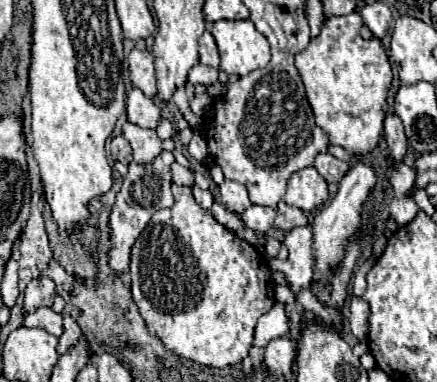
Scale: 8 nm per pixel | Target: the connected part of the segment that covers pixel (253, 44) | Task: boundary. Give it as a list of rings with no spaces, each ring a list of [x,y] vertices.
[[[218,20],[212,24],[210,34],[218,44],[220,70],[224,70],[230,76],[246,76],[252,70],[264,68],[270,62],[268,40],[254,28],[250,20]]]

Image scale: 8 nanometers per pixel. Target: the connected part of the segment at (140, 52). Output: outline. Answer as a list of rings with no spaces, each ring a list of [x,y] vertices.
[[[136,46],[130,56],[130,80],[134,86],[138,86],[146,96],[156,96],[156,78],[154,78],[154,56],[150,50]]]

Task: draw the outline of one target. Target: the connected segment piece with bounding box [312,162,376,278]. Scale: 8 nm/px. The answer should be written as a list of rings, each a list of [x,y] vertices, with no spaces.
[[[358,162],[338,184],[338,194],[336,198],[318,212],[318,216],[314,218],[314,258],[316,258],[316,274],[314,278],[322,278],[324,274],[330,274],[330,270],[340,264],[340,260],[344,258],[344,246],[348,242],[348,238],[360,228],[360,212],[362,212],[362,204],[370,194],[370,188],[376,184],[376,174],[368,164]]]

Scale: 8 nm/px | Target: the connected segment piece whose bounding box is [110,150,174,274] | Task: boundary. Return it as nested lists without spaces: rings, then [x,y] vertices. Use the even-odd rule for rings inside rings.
[[[162,150],[160,156],[156,156],[148,164],[138,164],[138,162],[130,164],[130,172],[126,174],[126,178],[122,182],[122,190],[118,192],[116,204],[110,214],[110,232],[114,238],[114,248],[110,252],[110,266],[118,274],[128,270],[132,242],[136,242],[136,238],[142,234],[142,230],[150,222],[152,214],[160,208],[172,206],[172,202],[174,202],[174,198],[172,198],[172,170],[170,170],[172,162],[174,162],[172,152]]]

